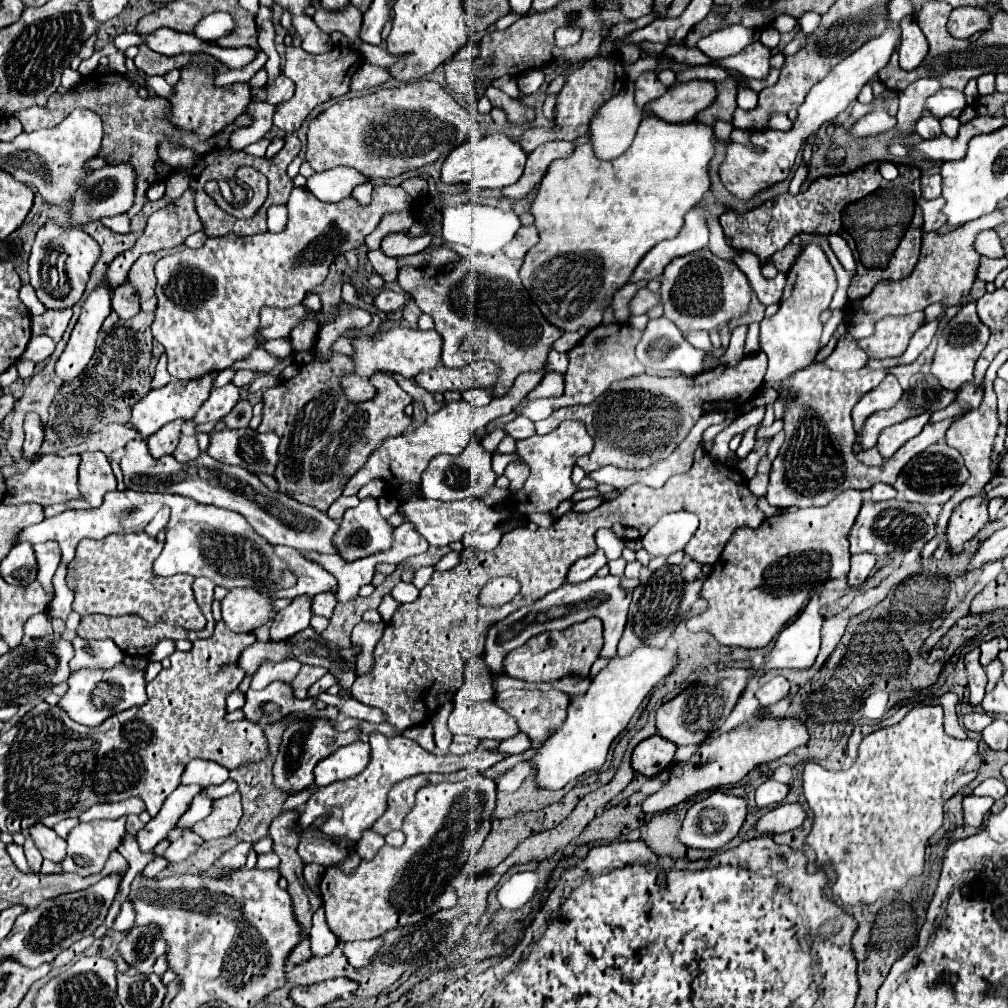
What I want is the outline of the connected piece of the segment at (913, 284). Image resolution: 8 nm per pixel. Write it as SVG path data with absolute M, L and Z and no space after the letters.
M1001 212L987 214L983 218L977 218L973 222L965 222L959 228L951 232L927 232L923 234L923 246L921 246L921 256L917 266L913 268L911 276L905 280L883 280L879 282L865 300L859 300L855 304L847 304L847 332L855 338L867 338L875 332L875 324L887 316L887 314L897 314L905 316L909 312L925 310L933 302L945 302L947 306L955 306L961 298L967 298L973 282L975 282L975 272L979 266L979 252L973 252L973 236L977 232L993 228L1003 222Z

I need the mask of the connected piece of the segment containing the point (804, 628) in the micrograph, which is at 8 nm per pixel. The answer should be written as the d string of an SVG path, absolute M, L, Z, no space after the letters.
M813 596L797 620L783 628L775 640L775 646L769 652L769 658L763 666L763 672L771 668L811 668L819 654L821 640L821 606L819 596Z

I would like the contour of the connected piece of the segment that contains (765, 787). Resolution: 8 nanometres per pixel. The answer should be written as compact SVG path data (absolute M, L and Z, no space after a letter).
M769 778L767 782L763 782L759 788L757 788L757 806L759 808L769 808L769 806L777 806L785 800L789 792L789 786L783 784L783 782L777 782L773 778Z

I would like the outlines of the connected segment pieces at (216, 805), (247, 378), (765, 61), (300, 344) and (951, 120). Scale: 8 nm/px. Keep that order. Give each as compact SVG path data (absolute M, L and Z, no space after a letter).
M233 792L225 798L219 798L213 802L213 812L197 822L193 826L193 830L203 838L204 841L213 840L213 838L223 838L223 836L229 836L239 820L241 820L241 796L239 792Z
M237 370L235 376L231 378L231 384L235 384L237 388L243 388L243 386L247 386L253 378L255 378L255 372L251 372L251 370Z
M759 40L757 42L751 42L743 52L739 52L737 56L729 56L729 58L723 58L723 60L717 60L713 62L715 66L723 66L727 70L733 70L733 72L739 72L741 76L747 76L747 78L757 78L761 80L763 76L767 76L769 72L769 48L763 46Z
M307 318L305 322L297 324L293 328L293 332L289 334L289 340L291 340L291 348L293 350L309 350L315 346L315 338L317 338L317 330L319 330L319 324L311 318Z
M947 116L947 118L943 118L941 120L941 128L943 128L943 134L947 134L949 138L953 138L953 136L957 136L957 130L959 130L959 120L955 118L955 116Z

